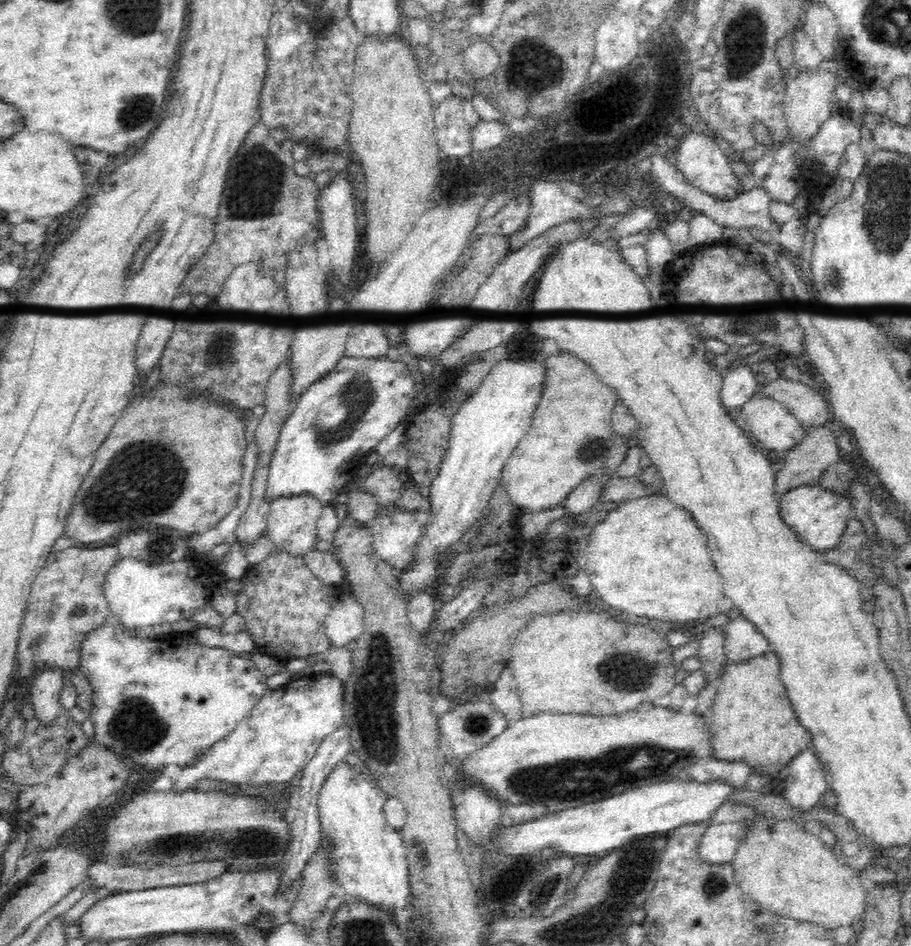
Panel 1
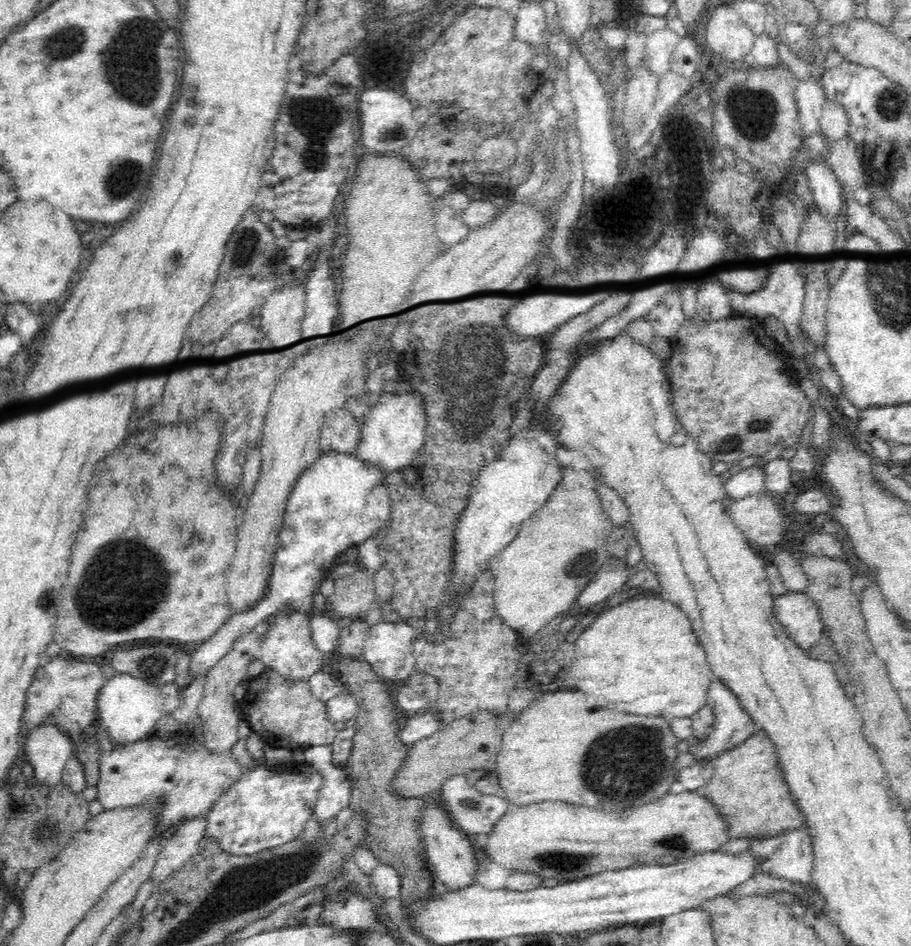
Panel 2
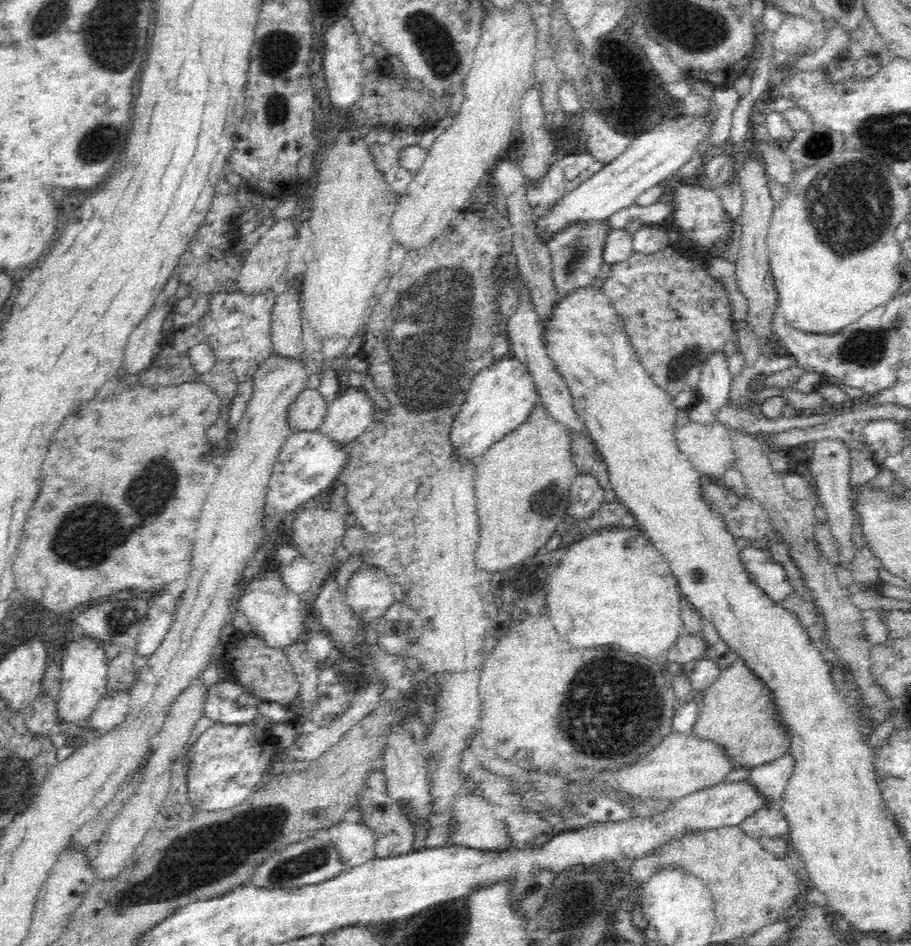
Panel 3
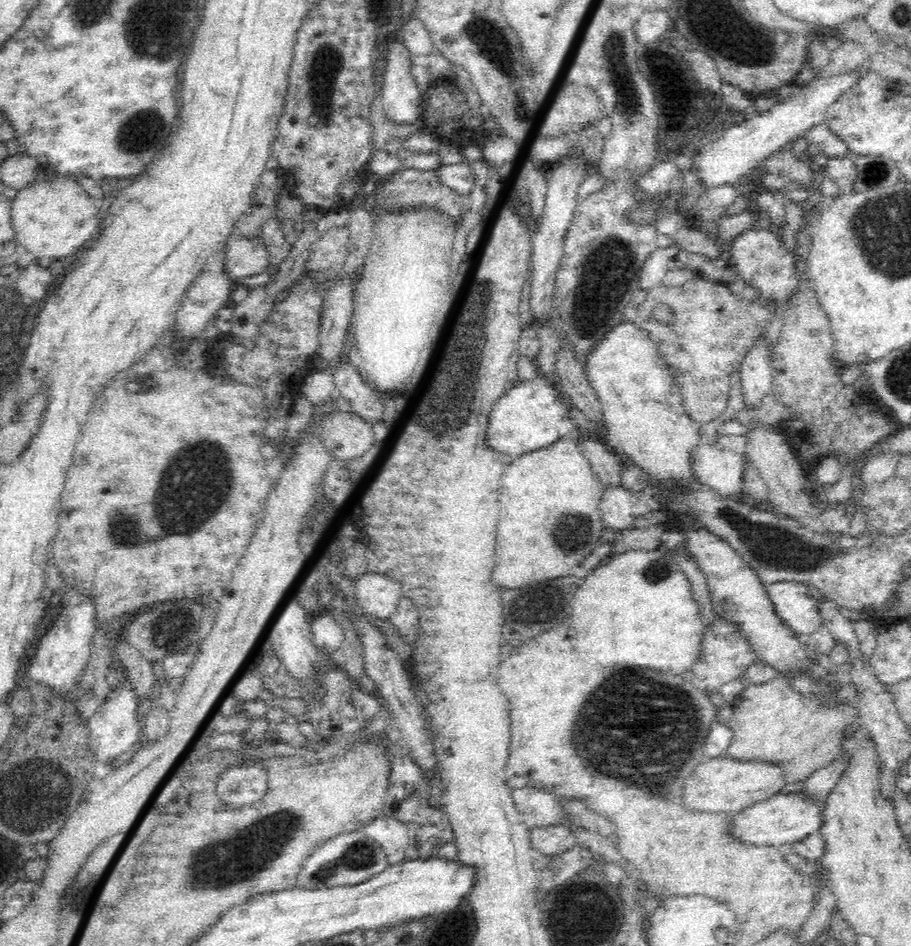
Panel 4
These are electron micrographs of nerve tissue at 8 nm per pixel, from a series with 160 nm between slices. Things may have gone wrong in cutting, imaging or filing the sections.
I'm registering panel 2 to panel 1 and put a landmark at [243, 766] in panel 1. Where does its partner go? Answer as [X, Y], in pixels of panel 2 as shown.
[237, 845]

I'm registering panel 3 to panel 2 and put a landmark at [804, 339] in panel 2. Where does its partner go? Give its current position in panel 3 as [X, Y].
[744, 272]

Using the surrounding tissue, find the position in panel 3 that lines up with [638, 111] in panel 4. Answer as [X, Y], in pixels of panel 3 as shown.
[600, 99]

